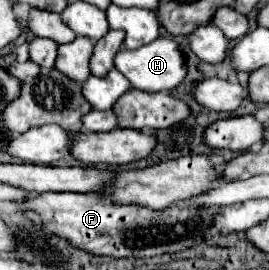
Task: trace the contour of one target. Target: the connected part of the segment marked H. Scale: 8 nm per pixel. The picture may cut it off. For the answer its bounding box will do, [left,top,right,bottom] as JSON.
[114,38,186,92]

